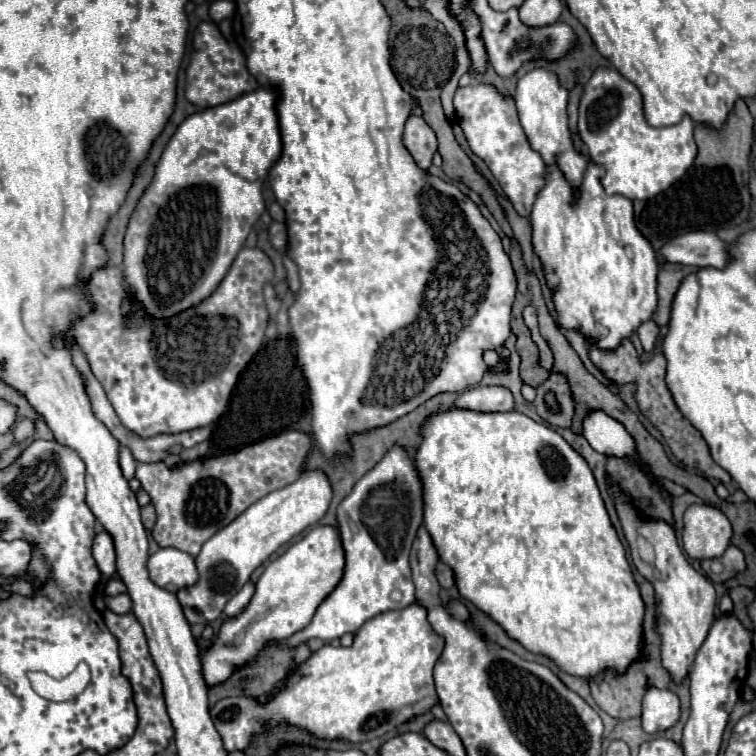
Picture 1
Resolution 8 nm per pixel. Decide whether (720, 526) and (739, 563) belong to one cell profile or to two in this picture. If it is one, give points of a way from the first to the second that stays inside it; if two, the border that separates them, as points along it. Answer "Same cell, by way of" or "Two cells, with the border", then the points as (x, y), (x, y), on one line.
Two cells, with the border (719, 559), (726, 552), (726, 549), (728, 549), (728, 547), (731, 545)

